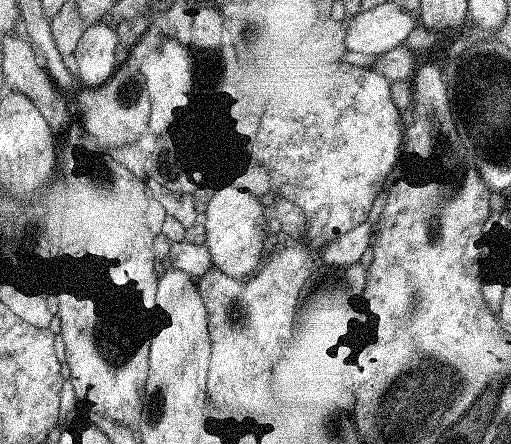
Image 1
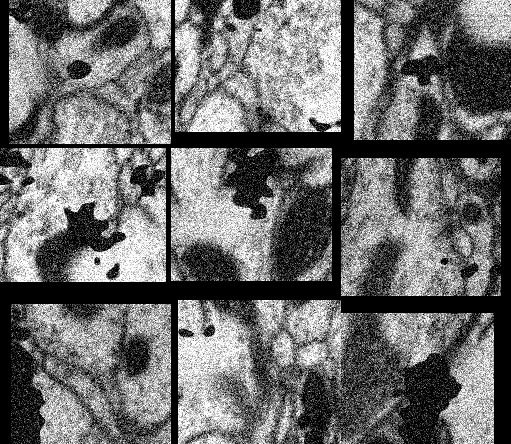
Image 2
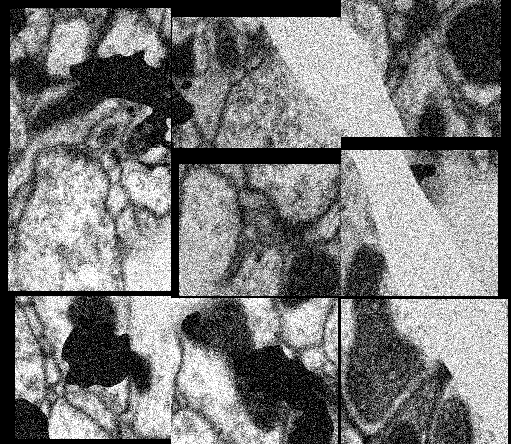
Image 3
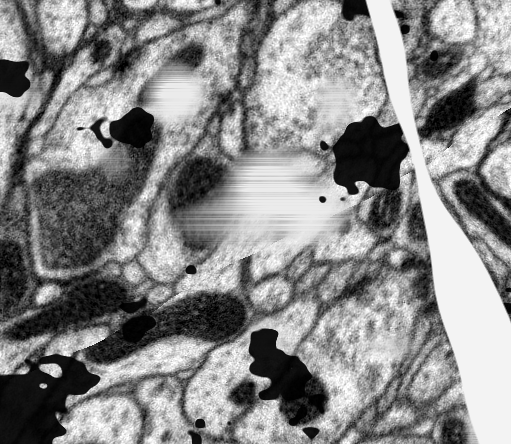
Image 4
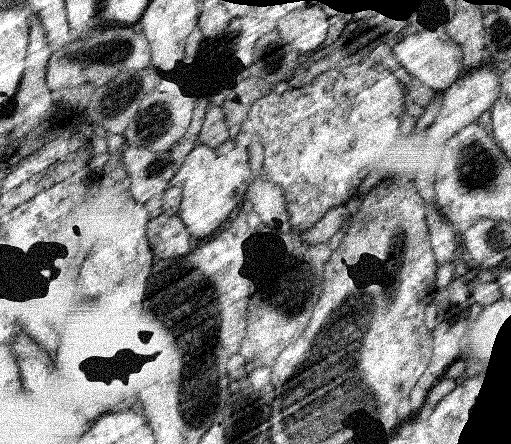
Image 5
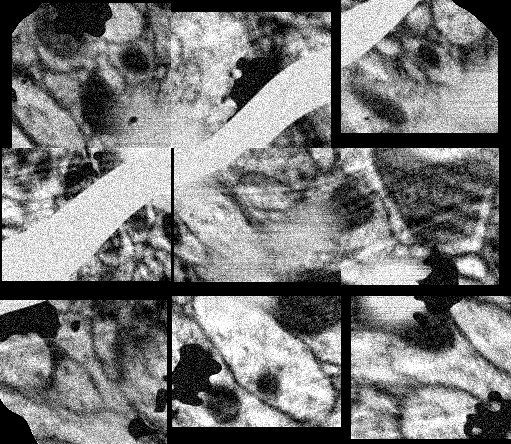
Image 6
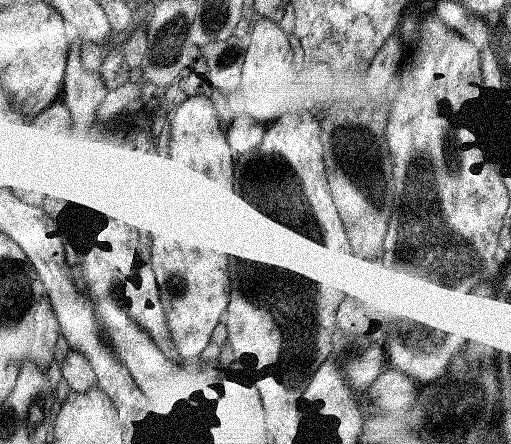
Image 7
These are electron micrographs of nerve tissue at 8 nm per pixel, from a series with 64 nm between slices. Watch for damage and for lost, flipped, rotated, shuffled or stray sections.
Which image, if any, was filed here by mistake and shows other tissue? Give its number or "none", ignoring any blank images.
none

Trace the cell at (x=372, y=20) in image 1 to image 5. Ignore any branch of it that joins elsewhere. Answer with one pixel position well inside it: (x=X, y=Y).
(x=432, y=59)

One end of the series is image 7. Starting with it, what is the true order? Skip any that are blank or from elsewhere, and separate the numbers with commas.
7, 6, 5, 4, 3, 2, 1

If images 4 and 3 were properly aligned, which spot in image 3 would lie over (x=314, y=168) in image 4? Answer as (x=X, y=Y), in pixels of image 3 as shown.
(x=254, y=201)

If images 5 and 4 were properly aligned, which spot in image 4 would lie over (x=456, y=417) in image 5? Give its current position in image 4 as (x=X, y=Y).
(x=2, y=105)

